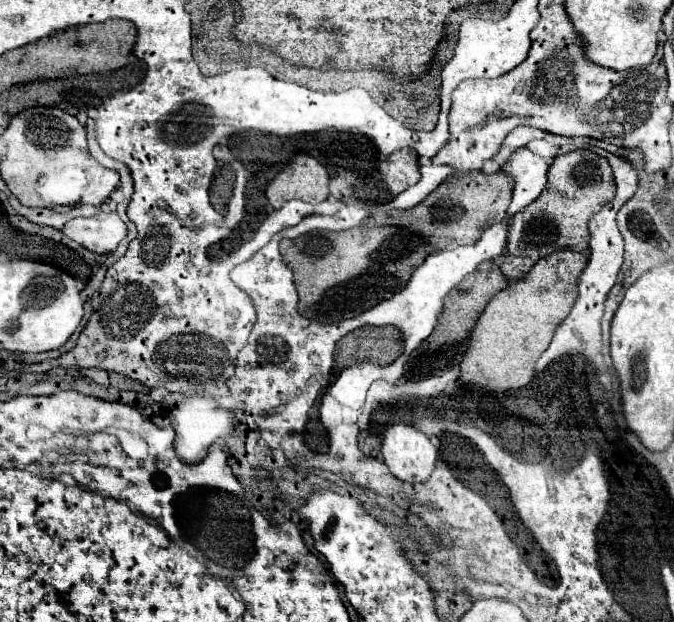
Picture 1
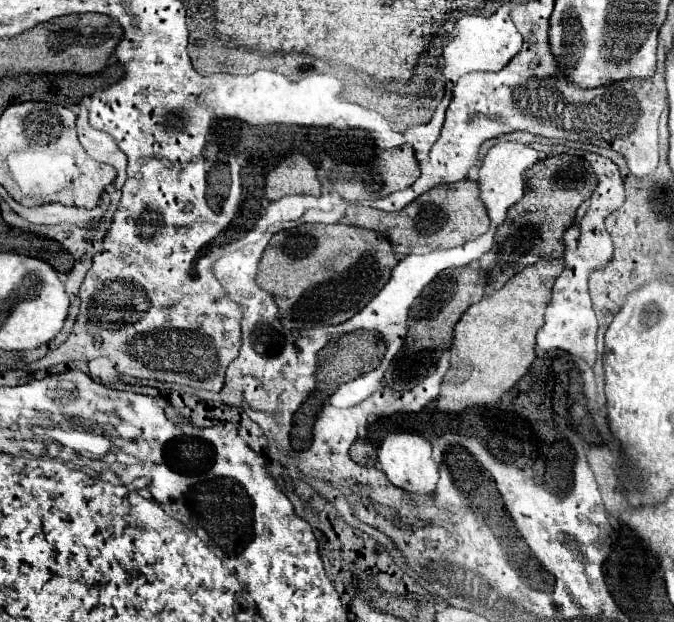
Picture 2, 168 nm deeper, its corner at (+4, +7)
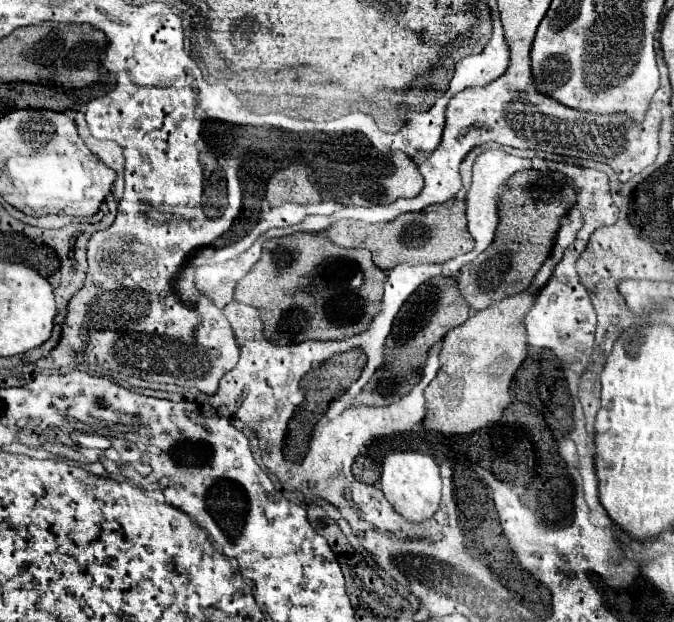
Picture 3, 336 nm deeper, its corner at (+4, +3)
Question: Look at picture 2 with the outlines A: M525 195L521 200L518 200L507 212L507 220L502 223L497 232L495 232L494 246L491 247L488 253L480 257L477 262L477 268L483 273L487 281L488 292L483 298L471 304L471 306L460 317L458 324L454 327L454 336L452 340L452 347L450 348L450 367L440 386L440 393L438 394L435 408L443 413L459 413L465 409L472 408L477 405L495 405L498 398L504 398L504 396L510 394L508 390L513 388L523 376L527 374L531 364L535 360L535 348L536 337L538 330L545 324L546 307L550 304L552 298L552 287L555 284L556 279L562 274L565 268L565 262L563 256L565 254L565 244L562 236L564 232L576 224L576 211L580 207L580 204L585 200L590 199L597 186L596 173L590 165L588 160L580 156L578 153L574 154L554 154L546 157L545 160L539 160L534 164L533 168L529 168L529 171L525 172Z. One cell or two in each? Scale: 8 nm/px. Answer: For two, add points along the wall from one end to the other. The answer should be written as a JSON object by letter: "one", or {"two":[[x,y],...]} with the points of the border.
{"A":{"two":[[562,258],[539,258],[518,271],[498,289],[490,292]]}}

